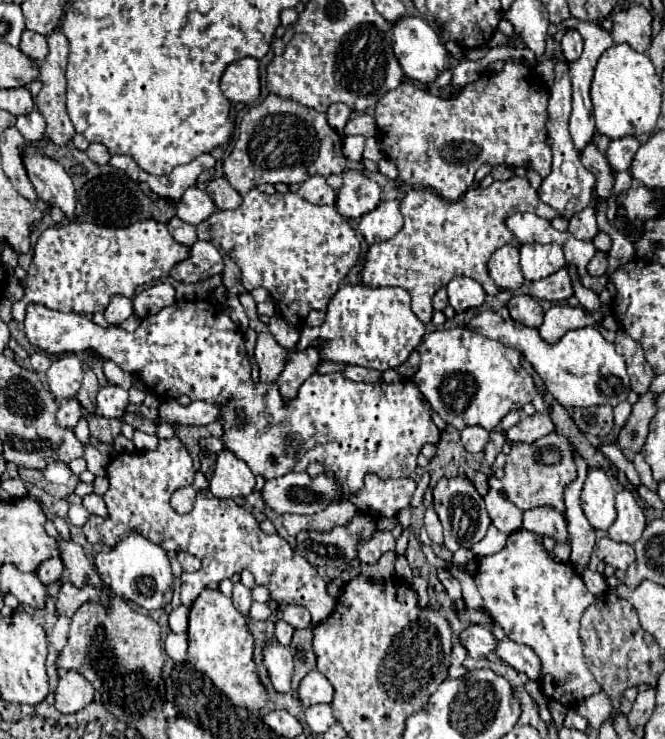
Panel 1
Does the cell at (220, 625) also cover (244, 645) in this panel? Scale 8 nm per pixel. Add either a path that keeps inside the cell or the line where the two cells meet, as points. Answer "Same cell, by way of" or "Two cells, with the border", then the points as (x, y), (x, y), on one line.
Same cell, by way of (234, 632)

